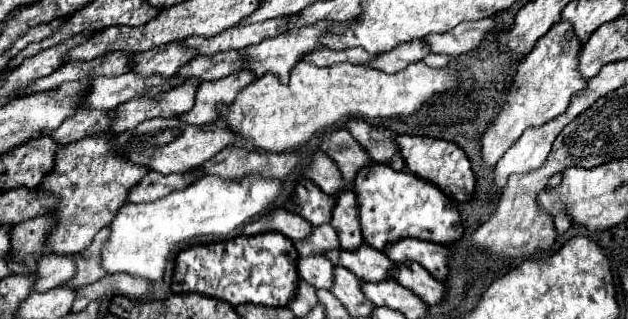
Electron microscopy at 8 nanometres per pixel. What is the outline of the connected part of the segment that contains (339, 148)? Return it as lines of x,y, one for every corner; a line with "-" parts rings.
336,130
330,138
324,136
320,148
328,152
328,156
338,164
344,180
352,182
360,168
366,168
372,164
372,158
368,152
352,138
348,130

